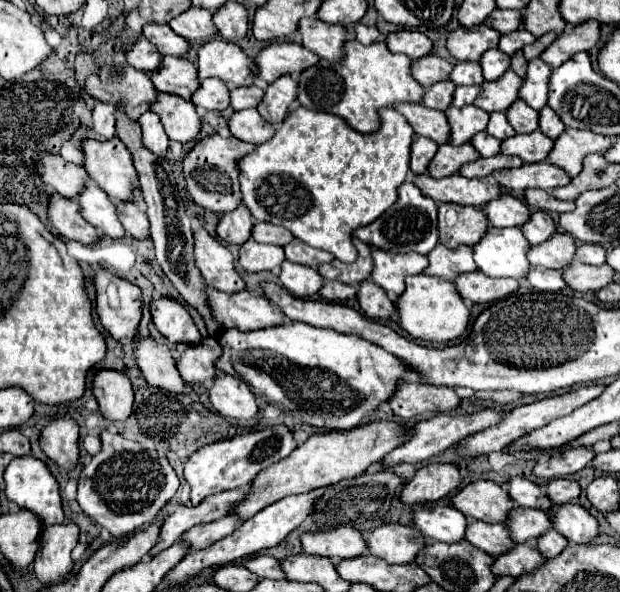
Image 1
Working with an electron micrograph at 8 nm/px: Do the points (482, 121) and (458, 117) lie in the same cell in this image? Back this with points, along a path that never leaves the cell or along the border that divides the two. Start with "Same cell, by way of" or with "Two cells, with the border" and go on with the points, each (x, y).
Same cell, by way of (470, 123)

